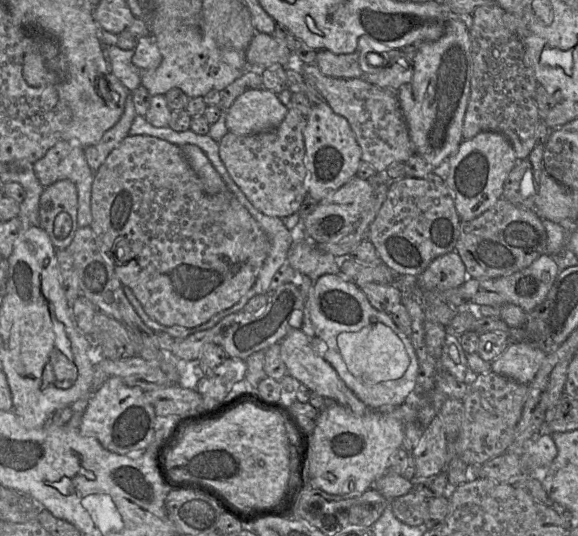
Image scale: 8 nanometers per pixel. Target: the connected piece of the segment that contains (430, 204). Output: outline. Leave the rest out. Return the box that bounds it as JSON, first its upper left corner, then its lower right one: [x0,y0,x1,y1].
[369,172,460,276]

